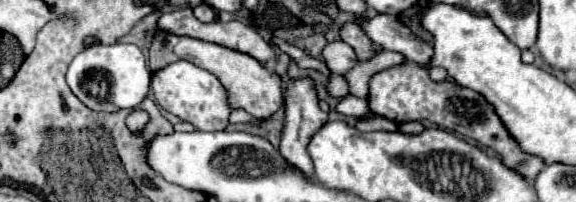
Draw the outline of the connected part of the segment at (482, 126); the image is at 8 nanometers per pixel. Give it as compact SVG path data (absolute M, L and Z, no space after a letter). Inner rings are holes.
M405 62L403 66L393 66L381 72L375 72L369 80L369 108L383 118L389 118L393 122L411 122L411 120L429 120L437 124L443 130L453 130L459 132L475 142L479 142L485 148L495 150L501 156L501 162L521 174L527 182L531 182L541 168L545 166L545 160L533 154L523 152L519 142L509 134L501 118L497 116L495 108L475 90L463 88L455 82L443 80L443 82L433 82L429 78L429 70L421 68L415 62ZM455 94L457 94L457 104L455 104Z

